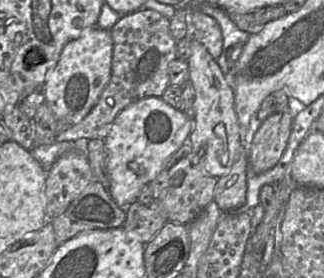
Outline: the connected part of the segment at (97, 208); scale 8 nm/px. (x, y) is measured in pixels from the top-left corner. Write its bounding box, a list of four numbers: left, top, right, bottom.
[51,180,126,245]

